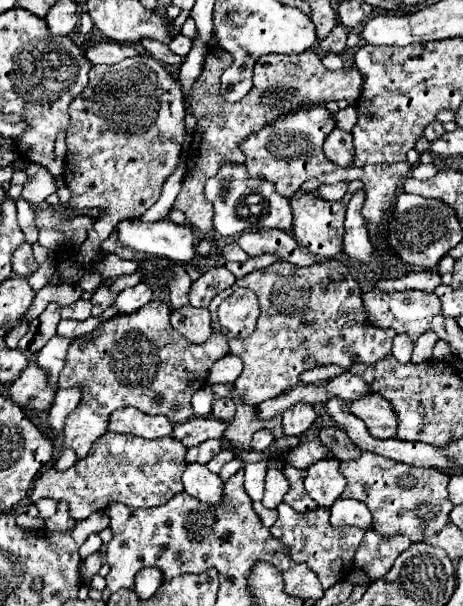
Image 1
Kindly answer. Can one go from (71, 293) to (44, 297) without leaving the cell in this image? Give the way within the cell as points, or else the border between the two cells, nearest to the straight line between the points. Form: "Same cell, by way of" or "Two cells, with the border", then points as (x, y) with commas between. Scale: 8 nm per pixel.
Same cell, by way of (58, 294)

